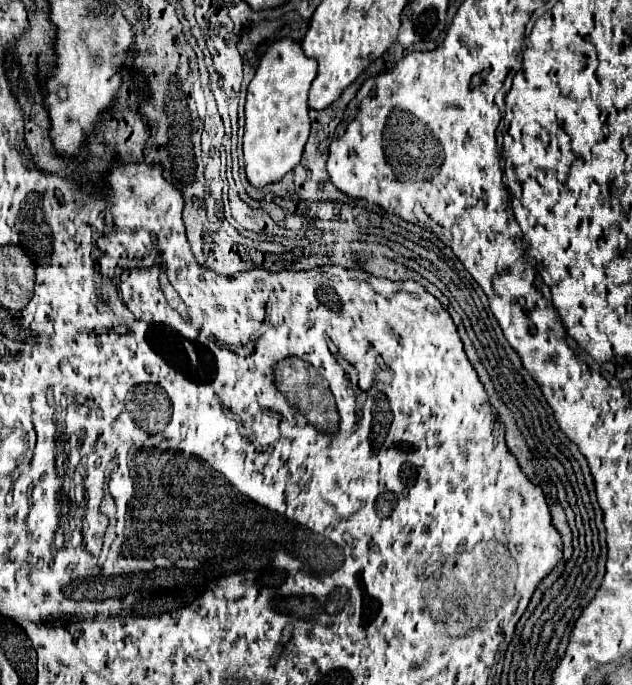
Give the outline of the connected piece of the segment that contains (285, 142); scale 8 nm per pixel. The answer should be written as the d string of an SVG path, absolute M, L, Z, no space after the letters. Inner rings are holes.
M283 38L275 42L261 58L249 84L245 104L243 156L245 174L251 186L263 188L267 184L275 184L299 164L311 128L307 92L315 76L317 60L307 58L301 44L295 40Z

